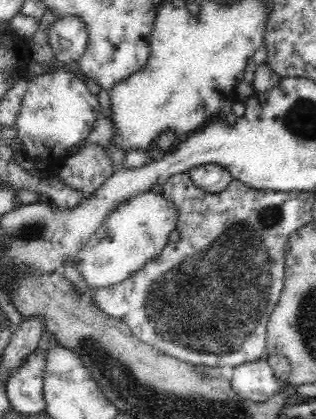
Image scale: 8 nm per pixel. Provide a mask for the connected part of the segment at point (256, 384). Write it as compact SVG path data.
M261 359L246 362L234 367L231 387L241 399L253 400L255 403L270 399L279 388L279 381L268 361Z

